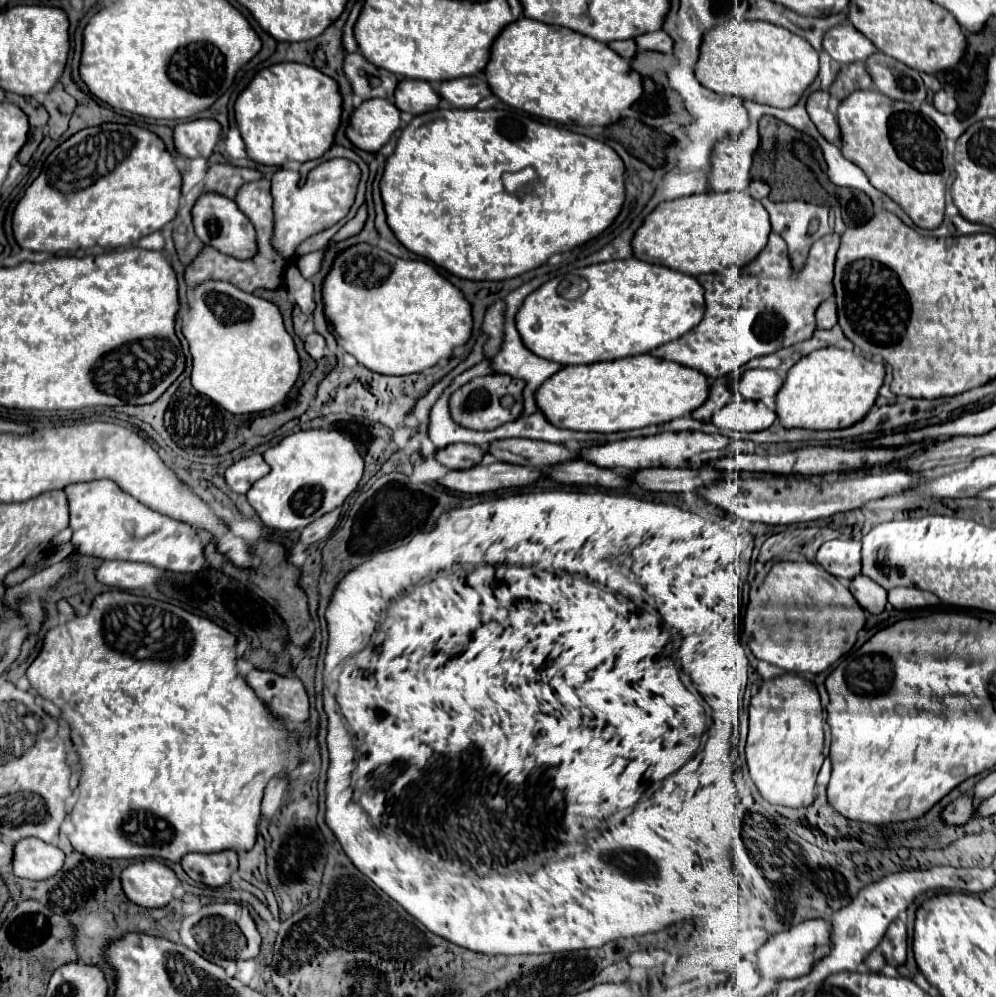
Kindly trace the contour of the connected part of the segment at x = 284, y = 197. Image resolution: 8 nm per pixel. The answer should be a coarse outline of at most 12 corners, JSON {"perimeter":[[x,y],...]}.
{"perimeter":[[333,158],[271,178],[273,246],[293,260],[309,236],[347,216],[361,178]]}

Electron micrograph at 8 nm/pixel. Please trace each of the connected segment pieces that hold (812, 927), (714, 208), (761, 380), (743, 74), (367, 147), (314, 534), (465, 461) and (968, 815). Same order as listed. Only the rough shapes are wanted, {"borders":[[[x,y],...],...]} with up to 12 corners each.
{"borders":[[[827,920],[775,934],[755,960],[763,978],[801,978],[831,950]],[[745,192],[659,204],[643,262],[699,276],[749,264],[769,212]],[[747,370],[733,388],[745,400],[775,398],[783,378]],[[731,20],[695,74],[717,94],[793,108],[819,74],[805,38]],[[365,100],[347,138],[377,152],[399,128],[391,100]],[[339,508],[301,530],[303,544],[325,540],[339,520]],[[451,444],[435,452],[449,470],[465,470],[481,462],[483,450]],[[969,794],[943,810],[947,824],[965,824],[977,808]]]}

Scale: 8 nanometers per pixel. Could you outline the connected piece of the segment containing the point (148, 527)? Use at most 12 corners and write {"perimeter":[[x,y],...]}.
{"perimeter":[[113,480],[79,482],[71,544],[101,560],[203,570],[203,536]]}

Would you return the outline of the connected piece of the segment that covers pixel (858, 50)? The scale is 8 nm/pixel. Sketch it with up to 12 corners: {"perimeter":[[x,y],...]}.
{"perimeter":[[851,22],[831,28],[825,52],[839,64],[879,52]]}

